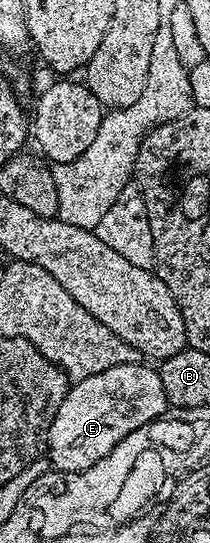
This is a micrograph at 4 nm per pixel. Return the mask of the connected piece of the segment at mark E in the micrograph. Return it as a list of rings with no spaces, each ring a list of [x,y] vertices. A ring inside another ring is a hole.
[[[143,362],[114,365],[106,373],[75,380],[69,386],[62,405],[48,430],[46,455],[51,466],[58,471],[85,471],[90,469],[118,441],[134,429],[147,427],[169,410],[170,404],[162,389],[160,372],[155,366],[144,367]]]

